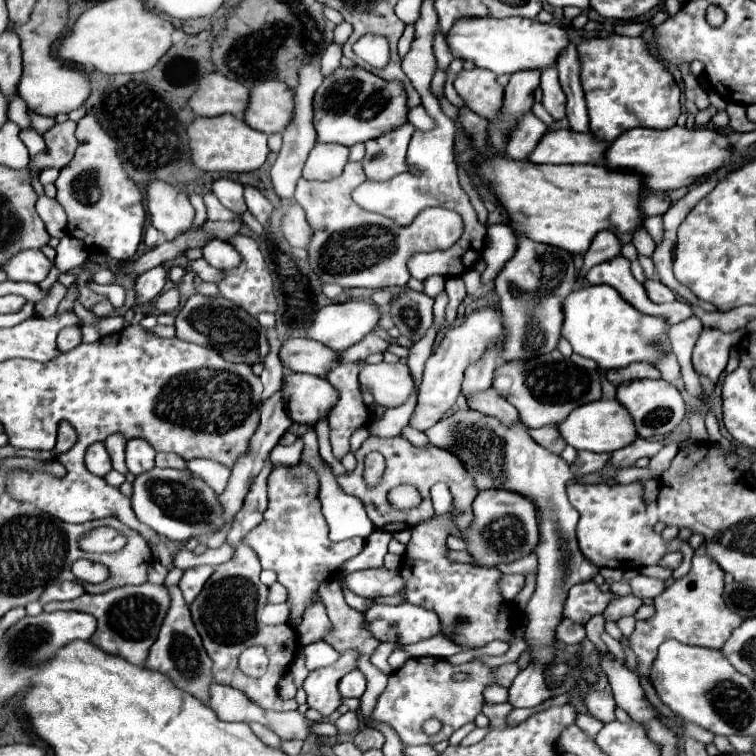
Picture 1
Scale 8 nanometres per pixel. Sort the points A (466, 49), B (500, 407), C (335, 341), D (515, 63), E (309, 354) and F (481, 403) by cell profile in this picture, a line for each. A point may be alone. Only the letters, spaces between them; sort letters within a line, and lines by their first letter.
A D
B F
C
E

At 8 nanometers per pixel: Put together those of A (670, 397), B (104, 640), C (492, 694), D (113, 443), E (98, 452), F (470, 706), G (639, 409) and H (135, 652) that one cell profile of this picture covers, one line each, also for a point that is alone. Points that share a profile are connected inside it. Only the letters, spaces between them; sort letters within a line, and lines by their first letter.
A G
B H
C
D
E
F

